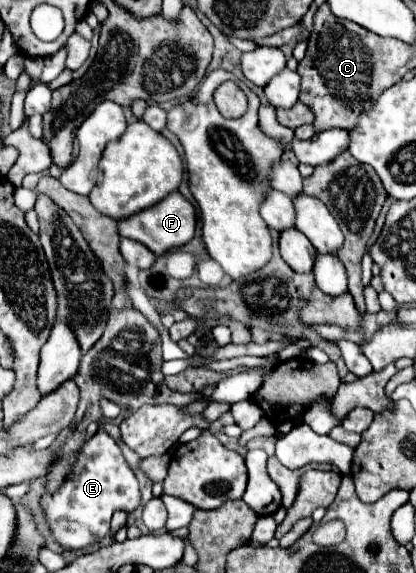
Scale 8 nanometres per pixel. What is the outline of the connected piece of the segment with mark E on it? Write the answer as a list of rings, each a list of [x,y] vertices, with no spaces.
[[[98,431],[78,451],[76,465],[66,483],[54,495],[44,495],[40,503],[48,515],[54,539],[66,549],[80,549],[108,533],[110,517],[116,509],[132,511],[140,505],[138,479],[116,441],[106,431]]]

